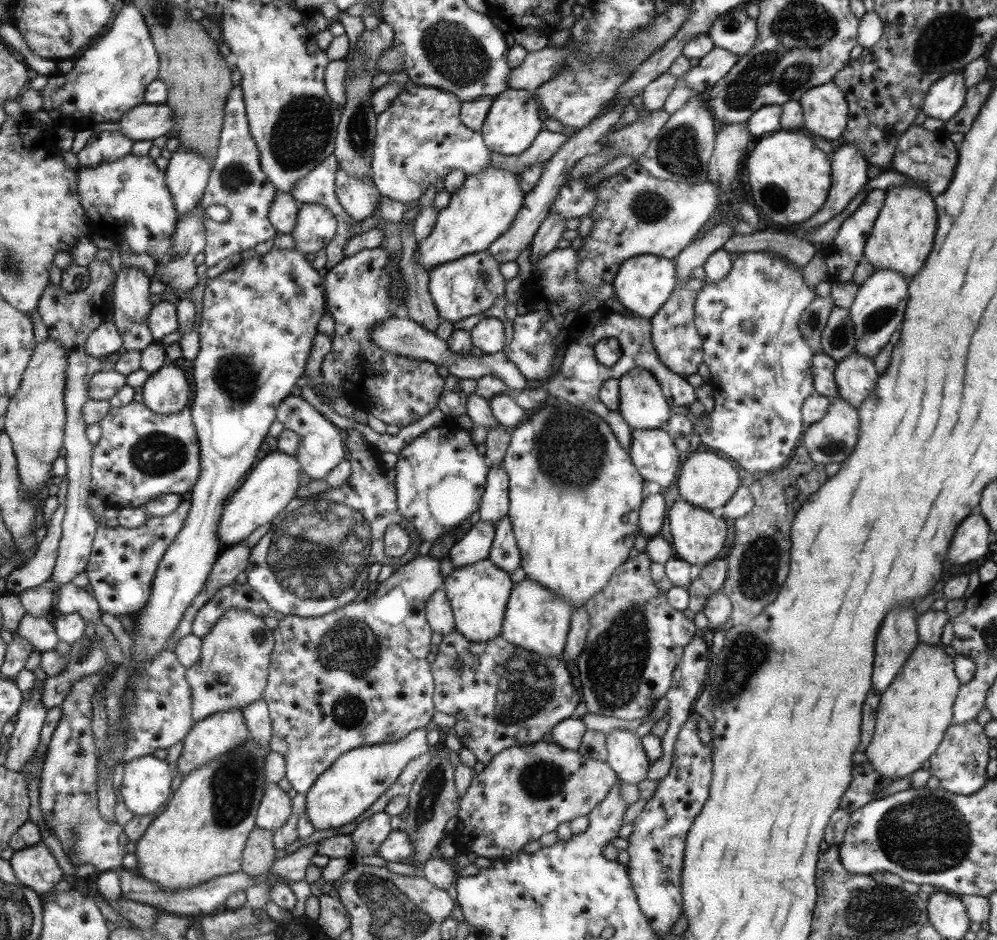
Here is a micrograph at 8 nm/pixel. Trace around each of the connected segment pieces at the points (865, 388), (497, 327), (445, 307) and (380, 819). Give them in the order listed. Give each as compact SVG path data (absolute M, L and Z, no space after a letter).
M855 351L840 360L835 368L840 397L856 410L869 398L870 390L875 390L878 377L873 359Z
M483 317L470 334L473 346L486 354L499 353L506 344L504 326L496 317Z
M488 250L459 258L458 261L447 262L435 266L429 271L429 293L439 317L448 322L460 322L468 316L479 315L486 311L497 298L504 296L506 279L501 272L500 263L490 255Z
M384 811L375 813L364 819L350 834L355 844L355 861L364 856L377 855L380 844L392 832L390 818L391 816Z

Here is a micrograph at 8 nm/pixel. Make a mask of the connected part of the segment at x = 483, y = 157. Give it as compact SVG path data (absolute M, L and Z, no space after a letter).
M410 85L408 88L403 88L402 92L389 104L389 107L377 115L377 135L375 136L375 145L373 152L373 161L371 166L371 181L375 183L375 187L379 190L383 197L397 200L404 206L412 201L418 201L425 194L426 190L436 184L438 178L445 178L453 170L460 169L466 176L480 174L484 169L491 166L491 149L486 145L486 140L481 132L473 131L462 121L462 104L463 102L456 94L451 91L444 91L434 87L426 87L424 85Z

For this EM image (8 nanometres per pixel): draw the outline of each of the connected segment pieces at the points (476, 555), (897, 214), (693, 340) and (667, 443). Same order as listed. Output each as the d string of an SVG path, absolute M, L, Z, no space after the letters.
M478 521L464 538L452 546L447 555L454 568L490 558L495 542L495 530L495 525L491 522Z
M916 183L890 187L886 204L875 220L871 236L867 238L863 260L867 260L875 270L895 270L910 284L935 248L937 230L938 210L928 191Z
M690 277L688 282L683 282L675 287L669 300L663 308L650 319L652 344L658 353L658 358L664 366L679 374L682 378L688 378L690 374L698 372L698 366L702 362L703 337L699 334L694 320L694 302L703 288L705 280Z
M632 430L632 445L628 450L639 474L648 482L656 482L668 488L678 472L680 458L672 438L656 430Z

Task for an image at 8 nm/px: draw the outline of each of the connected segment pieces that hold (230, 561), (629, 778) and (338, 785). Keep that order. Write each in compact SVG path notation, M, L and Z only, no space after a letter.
M246 542L230 547L224 554L220 555L207 578L207 584L204 585L202 592L192 601L190 608L184 613L183 620L180 621L180 630L176 630L172 642L168 643L167 648L174 651L177 640L180 636L192 634L193 620L197 612L204 606L221 588L230 586L236 582L236 576L244 571L250 560L252 549L248 548Z
M617 728L607 736L607 762L615 769L622 783L638 784L646 780L651 761L636 732Z
M426 727L416 729L398 742L348 749L347 753L340 756L305 794L307 796L305 812L315 830L328 830L328 828L350 824L370 808L380 795L386 792L386 788L390 788L396 782L398 774L412 758L429 751L430 746L426 741L427 732Z

